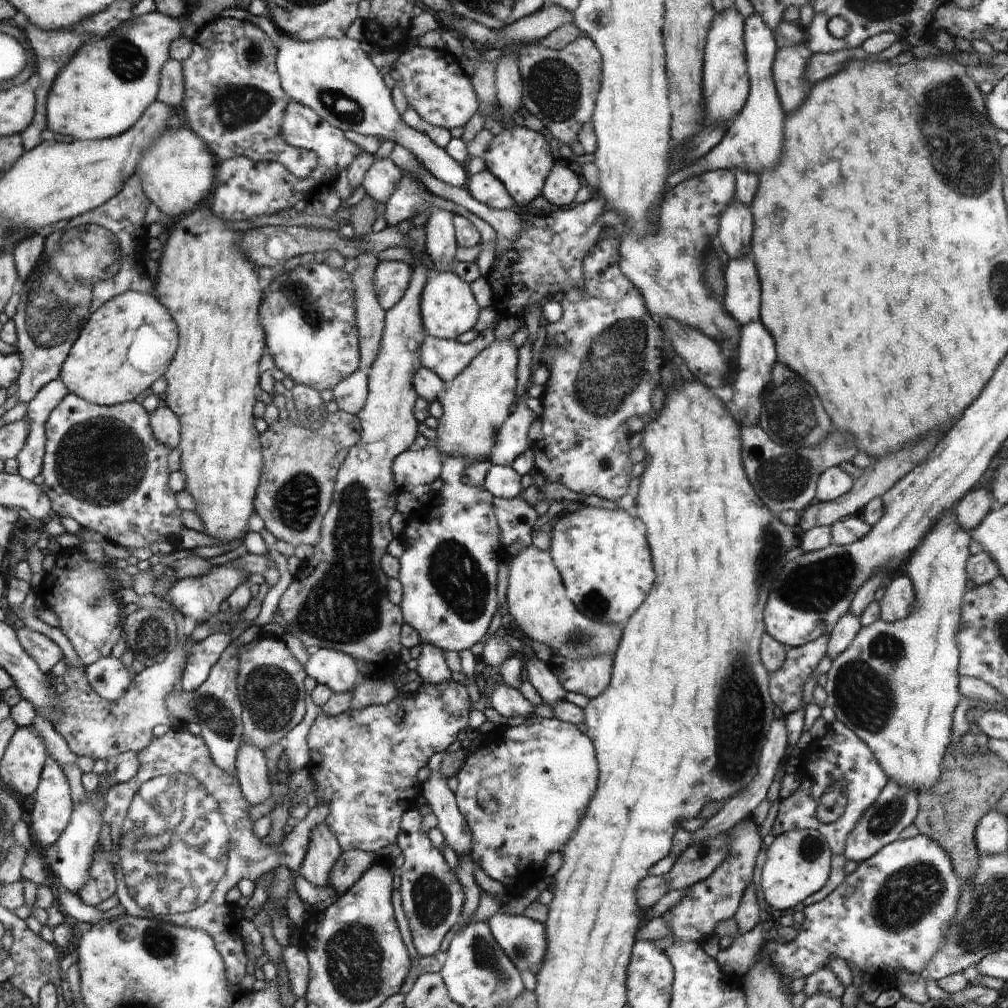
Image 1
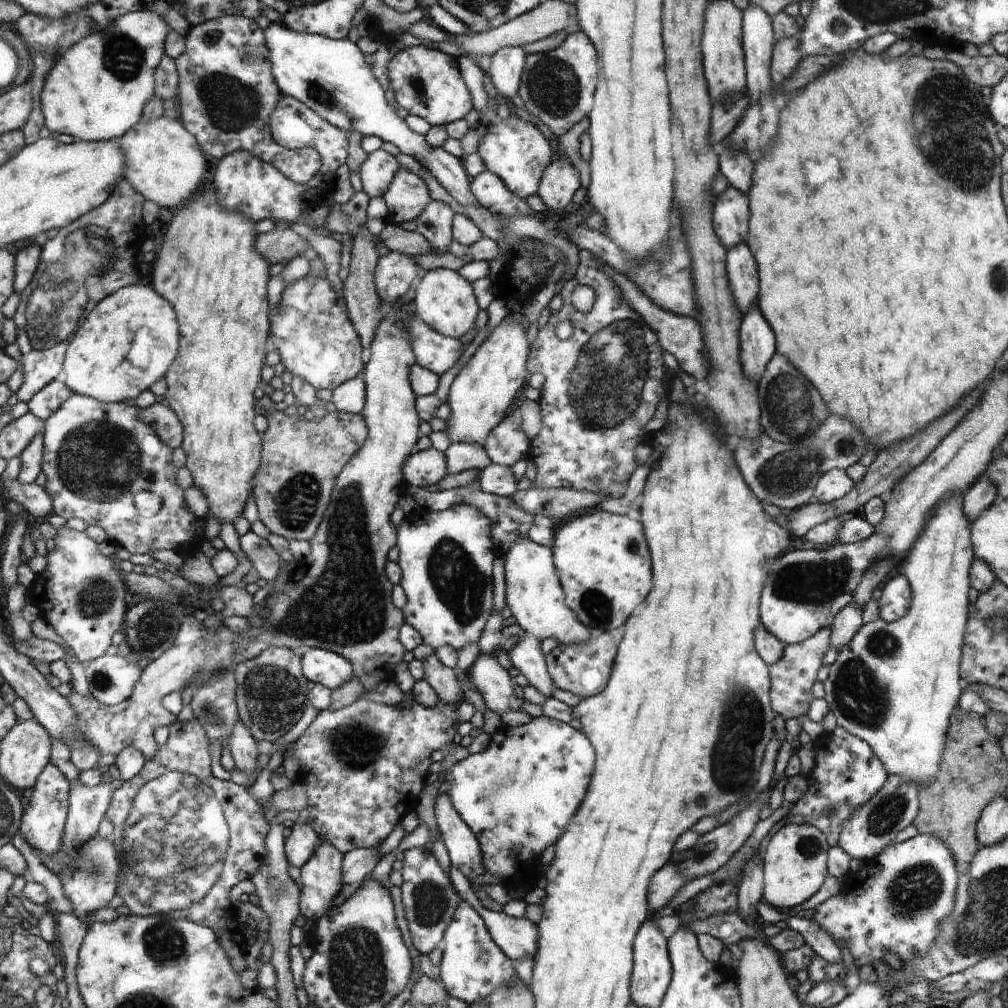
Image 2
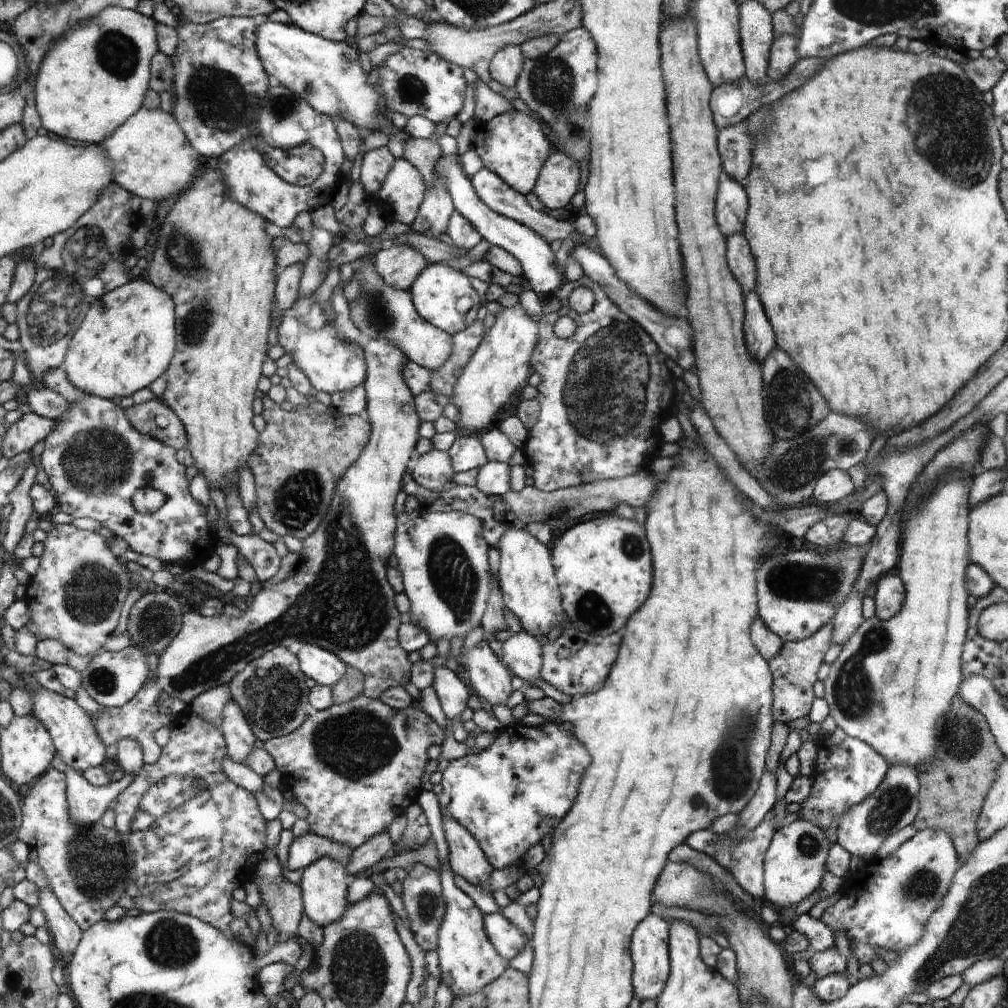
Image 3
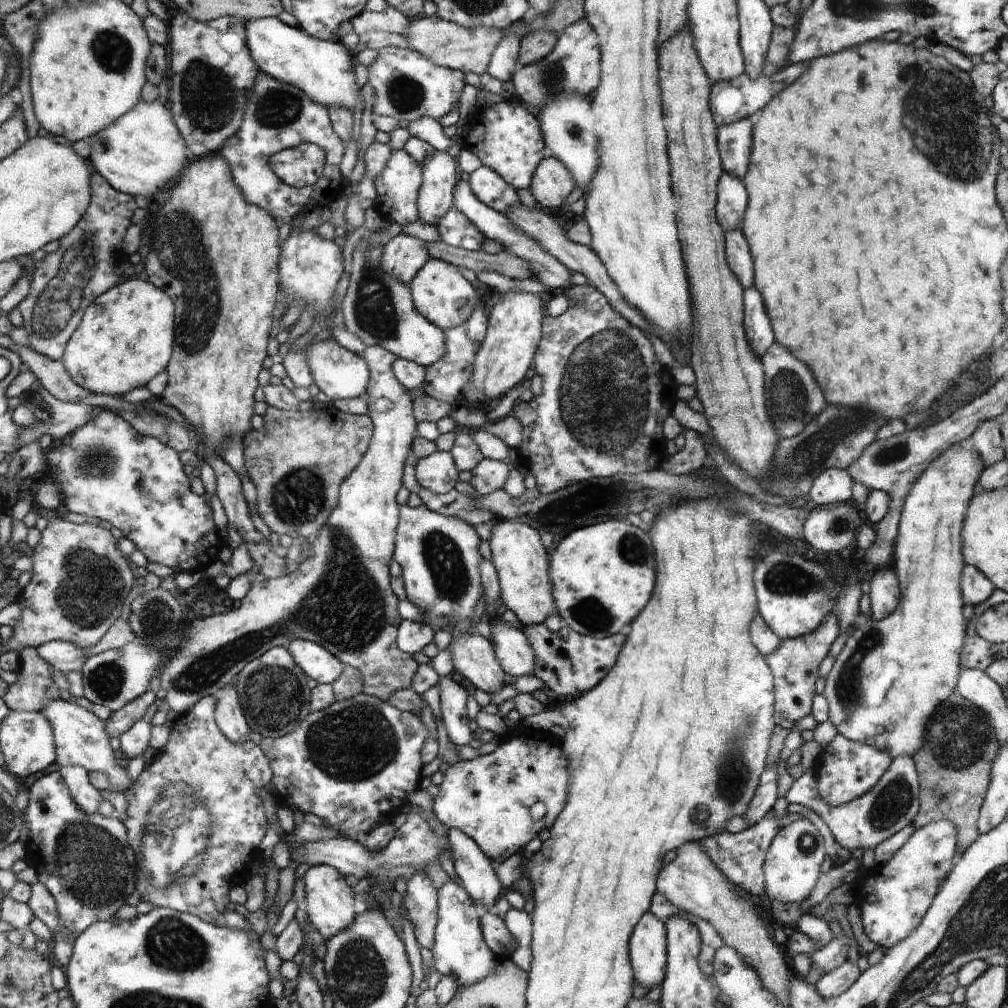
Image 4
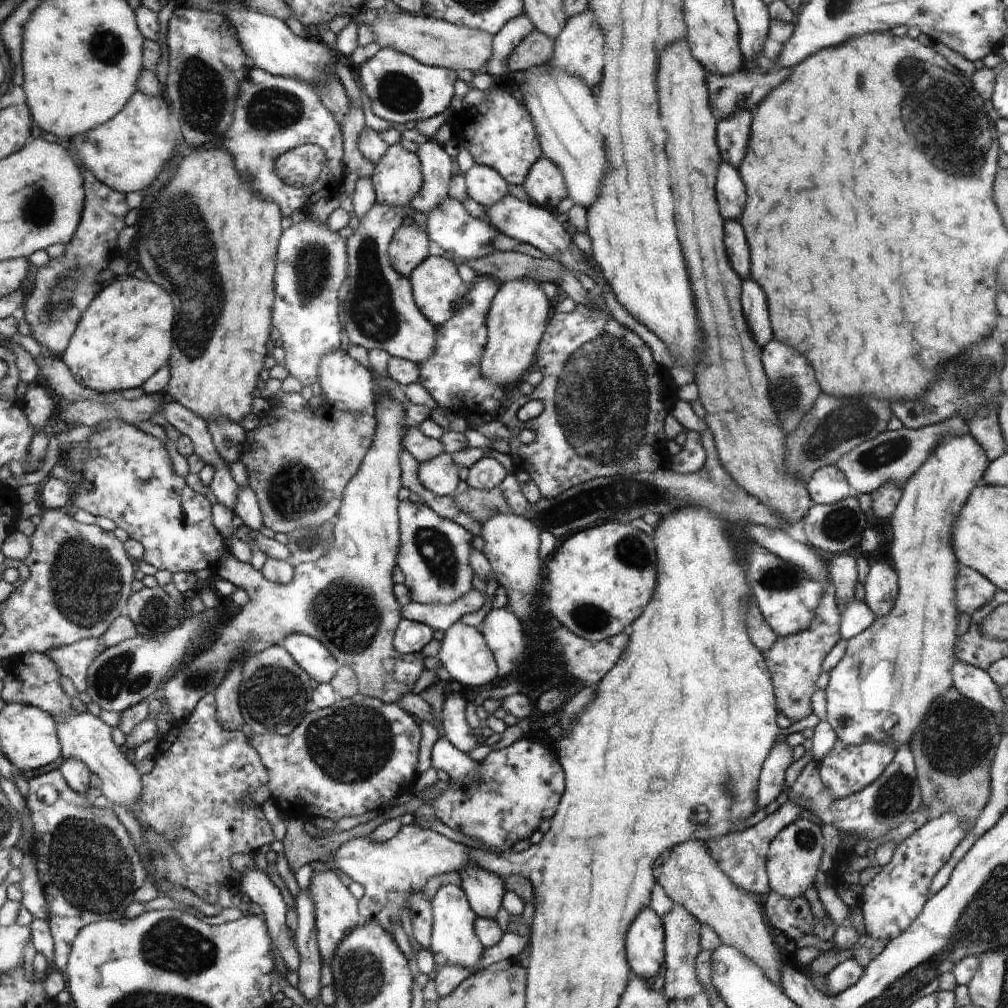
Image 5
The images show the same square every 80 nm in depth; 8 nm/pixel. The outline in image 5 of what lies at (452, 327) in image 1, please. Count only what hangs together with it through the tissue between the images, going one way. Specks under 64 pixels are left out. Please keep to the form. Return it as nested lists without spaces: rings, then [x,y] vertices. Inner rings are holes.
[[[430,254],[409,276],[412,283],[413,297],[423,314],[435,326],[449,321],[466,302],[468,284],[460,280],[456,266],[446,257]]]

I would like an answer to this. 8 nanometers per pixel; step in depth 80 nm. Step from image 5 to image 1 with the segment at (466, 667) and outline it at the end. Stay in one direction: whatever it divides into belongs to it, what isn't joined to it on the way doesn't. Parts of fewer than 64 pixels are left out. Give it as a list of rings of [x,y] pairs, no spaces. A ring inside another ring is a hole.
[[[500,682],[490,696],[489,706],[506,718],[514,716],[532,717],[535,706],[525,695],[514,692],[514,689]]]

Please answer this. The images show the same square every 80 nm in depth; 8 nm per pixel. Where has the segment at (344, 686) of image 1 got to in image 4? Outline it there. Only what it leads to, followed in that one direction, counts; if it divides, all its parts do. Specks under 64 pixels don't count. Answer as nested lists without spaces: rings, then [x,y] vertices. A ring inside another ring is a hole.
[[[294,638],[294,641],[291,641],[287,647],[290,655],[296,660],[297,666],[310,678],[314,678],[317,684],[331,684],[337,681],[342,675],[342,670],[345,670],[345,665],[326,651],[320,643]]]

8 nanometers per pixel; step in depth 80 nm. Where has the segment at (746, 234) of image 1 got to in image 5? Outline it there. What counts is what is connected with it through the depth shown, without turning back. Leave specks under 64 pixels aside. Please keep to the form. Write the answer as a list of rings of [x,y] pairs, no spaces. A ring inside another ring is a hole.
[[[722,162],[716,184],[719,212],[726,221],[736,221],[744,212],[746,190],[738,169]]]

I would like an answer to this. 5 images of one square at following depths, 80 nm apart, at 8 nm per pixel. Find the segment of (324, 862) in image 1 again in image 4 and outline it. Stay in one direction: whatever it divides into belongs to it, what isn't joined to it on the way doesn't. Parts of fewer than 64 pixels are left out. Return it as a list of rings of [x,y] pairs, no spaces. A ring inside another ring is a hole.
[[[317,865],[312,866],[303,876],[306,884],[306,903],[303,908],[308,913],[310,923],[321,934],[324,941],[328,944],[340,930],[346,930],[350,922],[354,922],[354,904],[352,904],[352,890],[346,884],[341,872],[332,866]]]

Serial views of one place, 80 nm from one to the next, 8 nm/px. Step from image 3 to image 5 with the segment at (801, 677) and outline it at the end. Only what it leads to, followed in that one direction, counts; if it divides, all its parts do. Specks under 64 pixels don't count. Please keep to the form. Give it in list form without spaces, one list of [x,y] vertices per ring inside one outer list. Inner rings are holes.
[[[824,594],[817,608],[817,617],[805,631],[778,637],[776,642],[764,653],[765,662],[773,673],[774,690],[776,691],[777,709],[790,722],[798,722],[812,713],[811,696],[817,689],[817,680],[823,670],[822,661],[841,639],[839,635],[841,614],[837,600]],[[824,596],[829,596],[824,598]]]

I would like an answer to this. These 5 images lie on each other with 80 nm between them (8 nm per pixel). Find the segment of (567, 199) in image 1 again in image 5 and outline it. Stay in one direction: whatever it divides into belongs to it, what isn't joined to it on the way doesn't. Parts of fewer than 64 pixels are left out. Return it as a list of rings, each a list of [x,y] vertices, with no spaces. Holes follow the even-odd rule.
[[[546,157],[532,166],[523,185],[531,202],[545,209],[553,209],[566,198],[565,177],[557,163]]]

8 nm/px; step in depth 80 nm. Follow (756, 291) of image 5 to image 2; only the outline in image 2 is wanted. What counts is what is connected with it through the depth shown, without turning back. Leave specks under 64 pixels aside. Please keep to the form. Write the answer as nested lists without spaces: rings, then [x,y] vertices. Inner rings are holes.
[[[758,302],[752,304],[741,324],[742,370],[750,380],[759,382],[776,353],[776,335],[758,308]]]

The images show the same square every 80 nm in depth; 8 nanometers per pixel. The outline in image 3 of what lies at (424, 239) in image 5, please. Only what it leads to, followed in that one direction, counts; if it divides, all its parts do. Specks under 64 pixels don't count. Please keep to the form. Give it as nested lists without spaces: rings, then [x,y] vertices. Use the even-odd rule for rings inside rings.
[[[390,243],[374,253],[374,263],[382,278],[397,290],[410,291],[410,286],[429,264],[420,251],[408,244]]]

